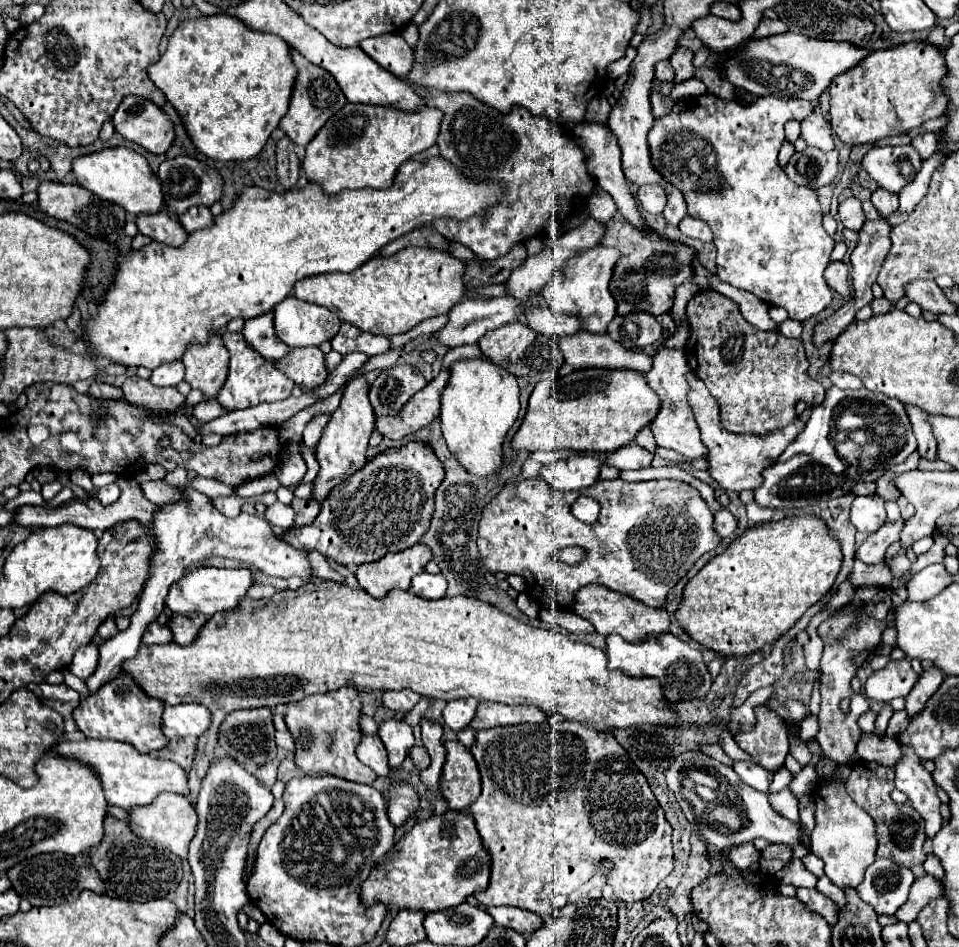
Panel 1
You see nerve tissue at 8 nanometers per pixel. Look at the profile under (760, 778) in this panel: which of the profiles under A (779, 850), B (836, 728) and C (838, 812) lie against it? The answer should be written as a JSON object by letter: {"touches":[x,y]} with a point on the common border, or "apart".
{"A":"apart","B":"apart","C":"apart"}

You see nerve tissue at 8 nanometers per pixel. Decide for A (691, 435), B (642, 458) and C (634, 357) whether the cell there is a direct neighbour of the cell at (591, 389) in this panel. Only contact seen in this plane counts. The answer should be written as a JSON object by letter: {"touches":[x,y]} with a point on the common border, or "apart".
{"A":{"touches":[656,395]},"B":{"touches":[619,447]},"C":{"touches":[611,369]}}

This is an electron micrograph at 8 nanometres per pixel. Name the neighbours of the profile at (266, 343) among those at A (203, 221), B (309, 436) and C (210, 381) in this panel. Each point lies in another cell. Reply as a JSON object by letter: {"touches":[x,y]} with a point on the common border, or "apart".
{"A":"apart","B":"apart","C":"apart"}

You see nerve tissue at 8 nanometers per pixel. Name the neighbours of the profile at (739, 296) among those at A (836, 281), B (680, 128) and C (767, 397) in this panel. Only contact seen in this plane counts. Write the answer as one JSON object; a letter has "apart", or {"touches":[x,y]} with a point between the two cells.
{"A":"apart","B":{"touches":[743,290]},"C":{"touches":[742,313]}}

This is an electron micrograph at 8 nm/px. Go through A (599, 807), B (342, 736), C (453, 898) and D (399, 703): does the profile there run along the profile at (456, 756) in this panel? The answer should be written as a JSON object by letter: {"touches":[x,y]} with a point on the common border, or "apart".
{"A":{"touches":[480,778]},"B":"apart","C":{"touches":[458,810]},"D":"apart"}

